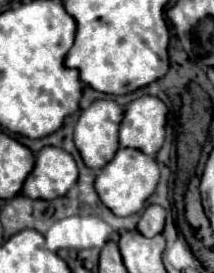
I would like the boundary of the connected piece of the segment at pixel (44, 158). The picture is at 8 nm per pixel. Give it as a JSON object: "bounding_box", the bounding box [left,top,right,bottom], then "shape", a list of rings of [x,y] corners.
{"bounding_box":[22,147,78,199],"shape":[[[44,147],[28,175],[22,193],[30,199],[62,197],[78,179],[78,167],[70,153],[60,147]]]}

